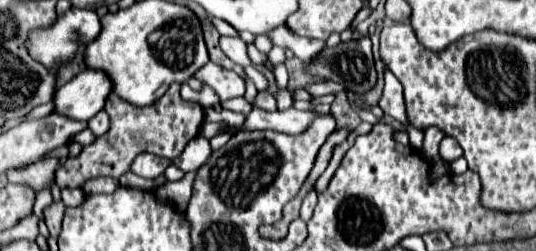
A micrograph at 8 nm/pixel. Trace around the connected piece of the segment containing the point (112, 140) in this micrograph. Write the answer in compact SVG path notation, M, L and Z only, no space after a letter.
M172 83L172 87L170 87L156 103L152 103L152 105L148 105L148 107L130 105L128 101L124 101L124 99L120 99L118 95L112 93L112 95L106 99L104 111L110 115L110 121L112 121L110 129L108 129L102 137L96 137L94 143L90 143L88 147L84 147L78 157L70 157L64 165L58 167L58 171L56 171L56 183L58 183L62 189L64 189L64 187L82 187L84 181L94 179L94 177L116 177L116 179L118 179L120 175L124 175L126 171L130 171L130 165L132 165L134 157L136 157L138 153L144 153L144 151L154 153L154 155L162 155L162 157L166 157L166 159L174 159L174 157L178 157L178 155L182 153L182 149L186 147L186 143L198 135L200 125L202 125L202 121L204 121L204 111L202 111L202 107L200 107L198 103L180 99L180 85L178 85L178 83Z

